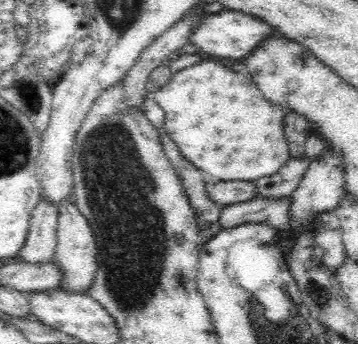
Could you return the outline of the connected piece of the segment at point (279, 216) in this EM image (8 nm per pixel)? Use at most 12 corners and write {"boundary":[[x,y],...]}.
{"boundary":[[255,197],[226,206],[225,229],[264,223],[287,232],[288,197]]}

